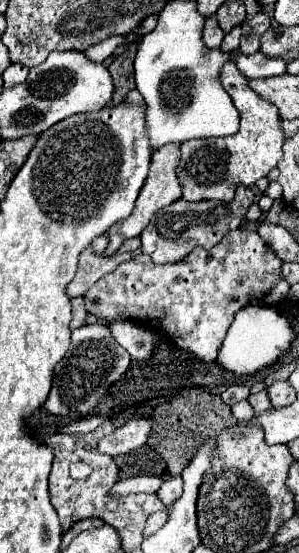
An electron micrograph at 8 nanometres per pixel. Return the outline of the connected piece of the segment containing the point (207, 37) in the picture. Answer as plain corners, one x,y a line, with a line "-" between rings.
209,16
205,20
205,28
203,28
203,42
205,42
205,46
207,48
219,48
223,38
225,38
225,32
215,22
215,16

